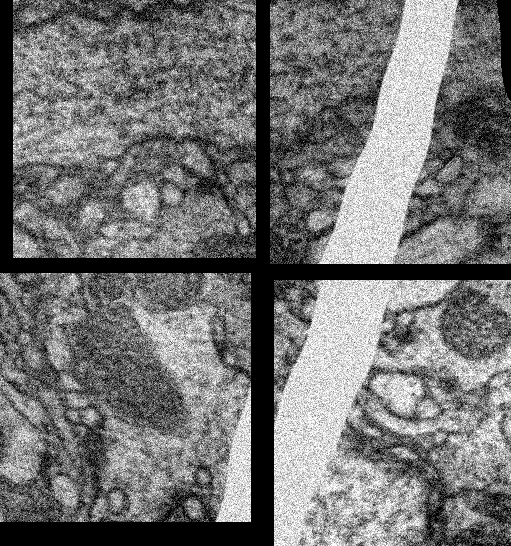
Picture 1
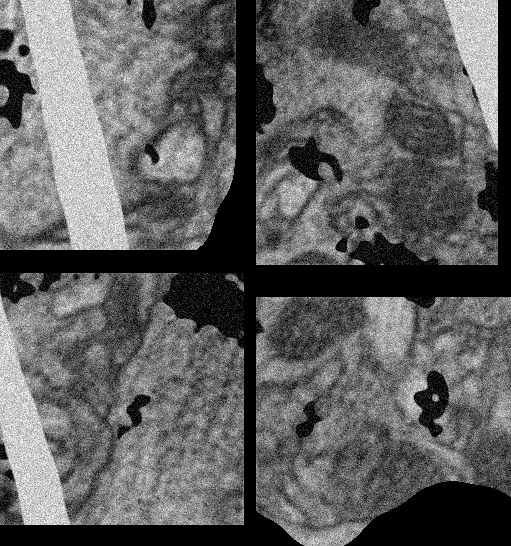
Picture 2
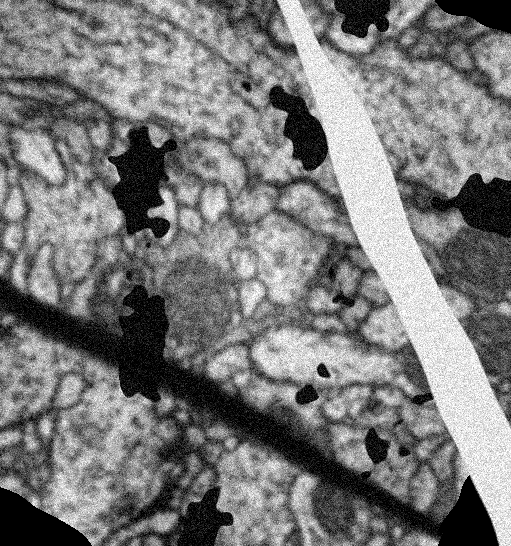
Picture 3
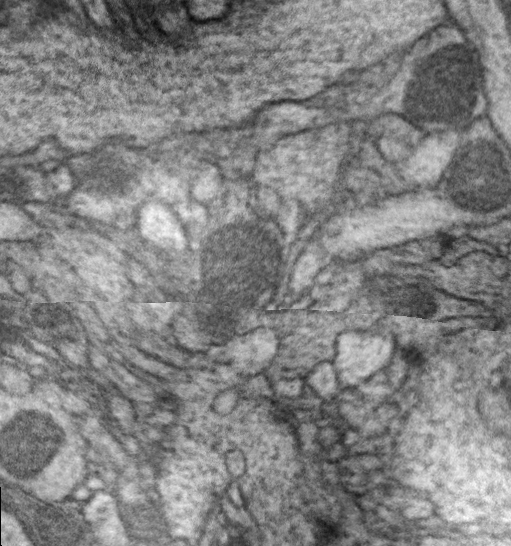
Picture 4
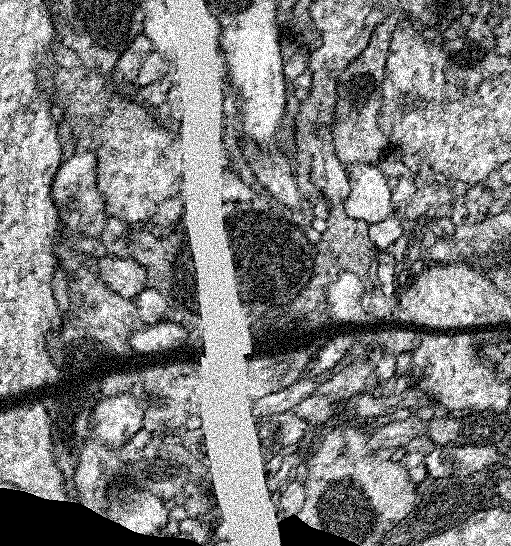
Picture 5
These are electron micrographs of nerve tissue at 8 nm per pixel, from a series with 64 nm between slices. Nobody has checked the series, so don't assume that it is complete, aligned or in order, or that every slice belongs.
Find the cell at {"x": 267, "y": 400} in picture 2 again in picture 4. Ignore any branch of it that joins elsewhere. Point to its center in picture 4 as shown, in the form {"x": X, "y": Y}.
{"x": 489, "y": 280}

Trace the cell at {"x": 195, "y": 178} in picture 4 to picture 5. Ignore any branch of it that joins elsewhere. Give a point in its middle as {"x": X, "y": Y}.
{"x": 127, "y": 276}

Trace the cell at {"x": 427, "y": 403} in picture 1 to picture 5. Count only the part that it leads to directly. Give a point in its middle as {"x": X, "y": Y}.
{"x": 401, "y": 193}

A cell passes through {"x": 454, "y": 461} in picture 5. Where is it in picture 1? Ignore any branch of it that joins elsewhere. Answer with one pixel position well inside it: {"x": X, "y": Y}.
{"x": 64, "y": 489}

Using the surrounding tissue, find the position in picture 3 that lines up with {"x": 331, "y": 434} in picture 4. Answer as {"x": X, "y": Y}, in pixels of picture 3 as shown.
{"x": 181, "y": 417}

